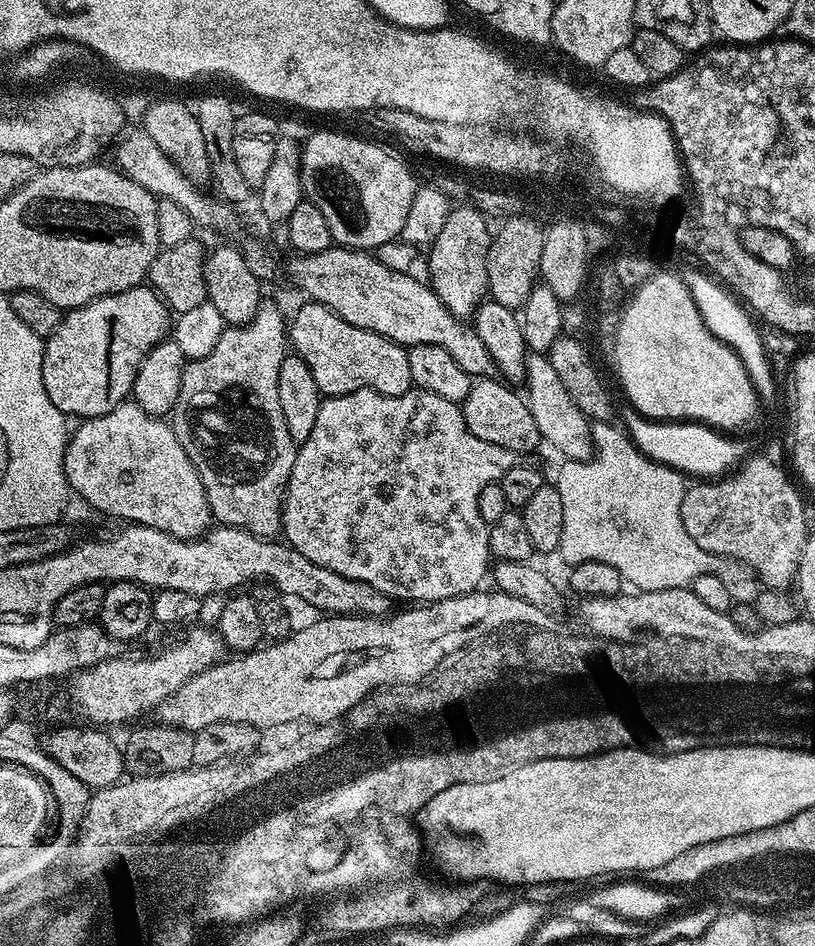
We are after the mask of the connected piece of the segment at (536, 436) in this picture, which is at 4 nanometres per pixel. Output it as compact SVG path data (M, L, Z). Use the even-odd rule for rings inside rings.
M480 378L473 383L470 394L463 402L466 426L470 426L470 434L478 434L482 442L494 442L494 446L502 446L517 454L532 452L542 437L538 430L538 422L534 422L534 414L528 408L528 401L520 396L515 387L509 386L503 379Z

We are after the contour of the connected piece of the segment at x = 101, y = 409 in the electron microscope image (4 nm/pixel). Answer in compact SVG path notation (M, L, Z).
M141 286L139 288L131 288L125 292L118 294L110 294L109 296L100 296L96 300L84 304L80 308L71 309L61 319L61 322L50 335L44 340L44 365L42 366L42 382L46 386L46 394L50 398L50 402L54 402L54 406L58 406L58 410L63 412L65 417L80 416L76 418L87 418L89 416L101 416L102 414L110 414L110 410L114 410L114 406L123 404L125 400L132 395L132 387L134 386L134 378L136 372L140 368L140 364L146 358L146 354L155 344L159 344L161 340L169 335L170 329L174 324L174 316L170 311L164 299L160 297L159 292L151 286Z

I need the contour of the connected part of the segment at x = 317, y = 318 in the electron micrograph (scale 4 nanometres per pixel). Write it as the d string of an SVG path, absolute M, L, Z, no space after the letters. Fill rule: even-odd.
M304 302L296 312L296 317L290 320L290 344L295 355L301 356L310 366L310 374L314 374L314 382L318 382L321 397L341 396L357 392L363 388L374 390L383 396L401 396L413 387L410 374L410 358L408 348L403 344L396 344L377 332L362 330L350 322L342 319L337 312L330 310L324 304Z

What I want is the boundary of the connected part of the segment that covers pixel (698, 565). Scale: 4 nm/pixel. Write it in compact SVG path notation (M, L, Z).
M596 422L592 424L592 443L594 445L594 455L591 460L570 460L561 463L560 473L554 479L554 487L558 490L558 494L562 494L562 511L564 512L564 521L562 522L562 542L560 543L559 559L565 560L568 566L581 564L582 562L606 562L606 566L614 566L614 570L618 570L618 574L622 574L622 578L633 589L642 592L653 592L654 590L670 590L671 588L686 588L691 585L694 578L698 578L702 574L709 572L718 578L722 578L722 582L726 582L726 586L730 590L730 594L737 601L752 602L759 595L762 585L760 583L760 575L754 570L754 566L743 564L740 560L732 560L728 556L719 556L713 552L702 550L698 546L698 542L694 542L694 538L690 538L690 534L686 532L686 526L682 524L682 498L686 491L685 477L676 469L668 467L666 464L657 463L652 458L644 455L639 448L634 445L631 439L623 431L621 433L615 428L612 422Z

